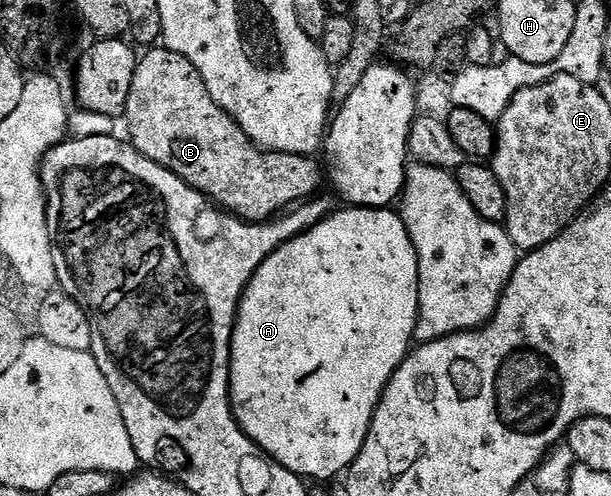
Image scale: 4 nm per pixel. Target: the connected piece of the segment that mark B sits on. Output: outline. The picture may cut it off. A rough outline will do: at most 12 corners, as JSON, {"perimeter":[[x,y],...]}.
{"perimeter":[[181,54],[139,56],[145,158],[253,224],[312,199],[318,159],[269,152]]}

